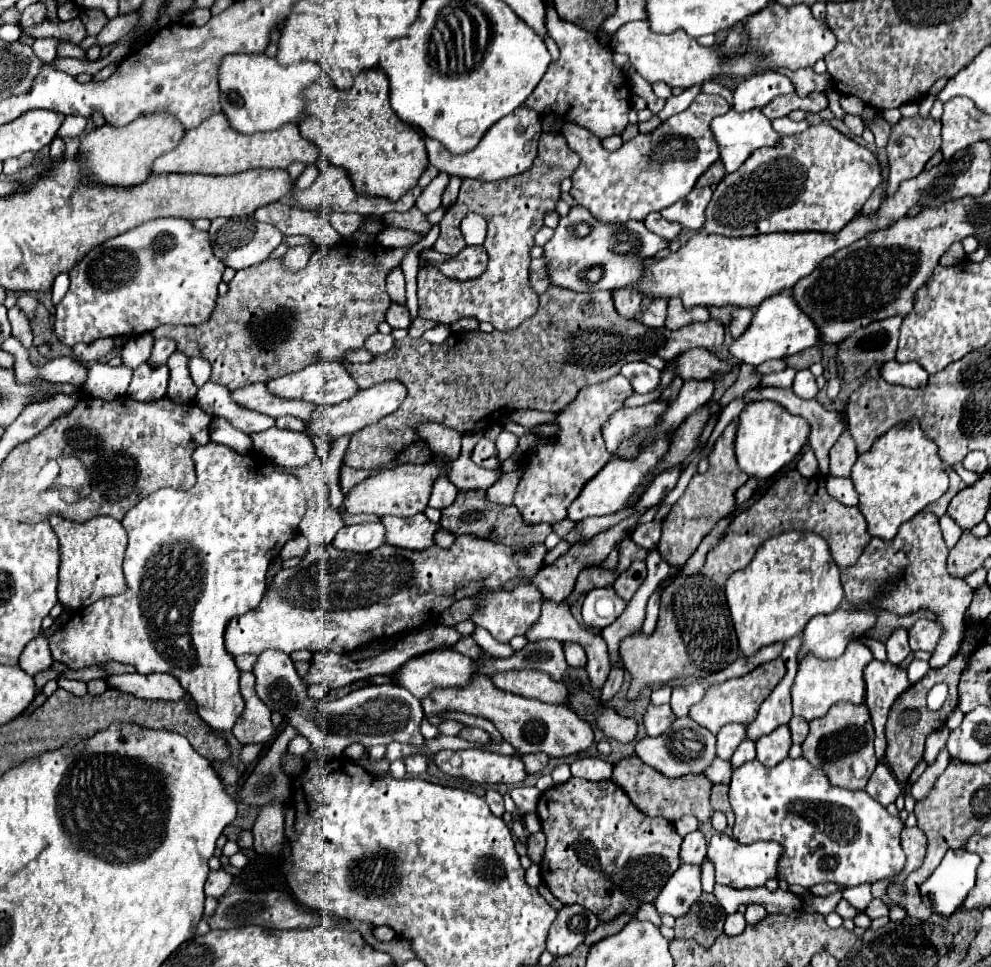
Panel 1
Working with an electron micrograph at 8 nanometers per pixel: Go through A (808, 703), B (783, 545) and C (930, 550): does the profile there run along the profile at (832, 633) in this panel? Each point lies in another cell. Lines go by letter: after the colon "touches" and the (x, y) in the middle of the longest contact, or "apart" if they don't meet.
A: touches (828, 659)
B: touches (818, 615)
C: touches (864, 606)

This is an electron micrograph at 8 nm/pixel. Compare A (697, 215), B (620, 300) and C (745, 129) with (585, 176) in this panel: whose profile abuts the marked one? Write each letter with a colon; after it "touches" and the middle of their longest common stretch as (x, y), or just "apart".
A: touches (676, 201)
B: apart
C: touches (712, 133)

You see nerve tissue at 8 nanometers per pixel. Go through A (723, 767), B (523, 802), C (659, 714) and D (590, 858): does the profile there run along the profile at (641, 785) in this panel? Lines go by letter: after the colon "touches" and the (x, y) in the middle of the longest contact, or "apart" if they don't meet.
A: touches (707, 778)
B: apart
C: apart
D: touches (637, 806)

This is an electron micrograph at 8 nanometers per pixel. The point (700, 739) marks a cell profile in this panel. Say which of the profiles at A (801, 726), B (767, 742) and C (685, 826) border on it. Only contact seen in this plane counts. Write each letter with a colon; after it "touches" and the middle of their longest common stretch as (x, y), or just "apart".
A: apart
B: apart
C: apart

